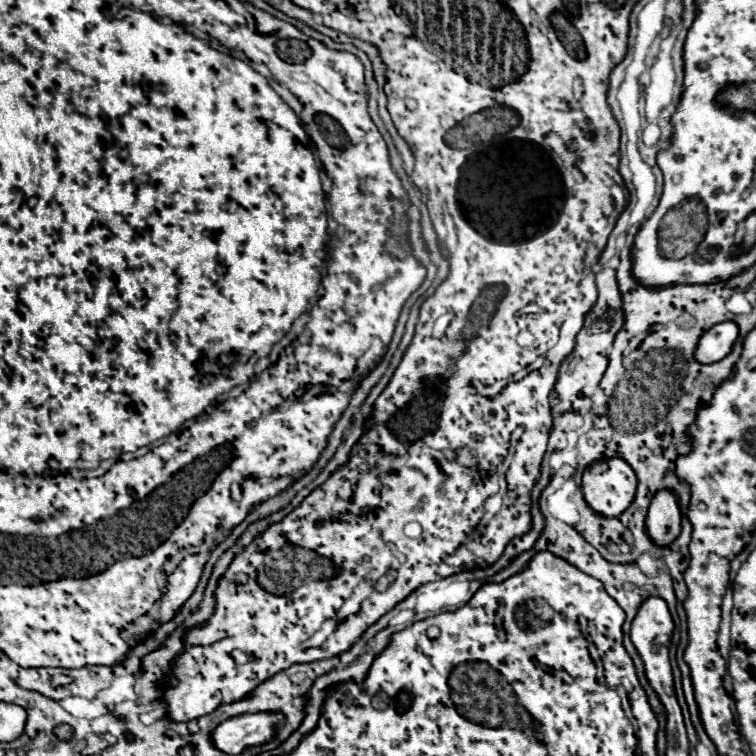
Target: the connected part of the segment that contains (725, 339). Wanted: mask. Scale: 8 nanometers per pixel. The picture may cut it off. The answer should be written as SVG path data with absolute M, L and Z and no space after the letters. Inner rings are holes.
M720 322L712 326L704 336L700 336L700 344L696 346L696 362L714 364L730 354L734 340L738 338L738 326L734 322Z

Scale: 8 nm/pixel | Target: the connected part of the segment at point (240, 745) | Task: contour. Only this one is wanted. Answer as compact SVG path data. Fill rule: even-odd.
M244 714L220 722L212 732L212 744L224 754L240 754L246 746L258 746L274 738L282 714Z

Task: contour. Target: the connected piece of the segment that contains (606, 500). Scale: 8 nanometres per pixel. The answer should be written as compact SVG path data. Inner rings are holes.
M620 458L590 464L582 474L582 494L586 504L600 516L622 514L636 494L636 474Z

